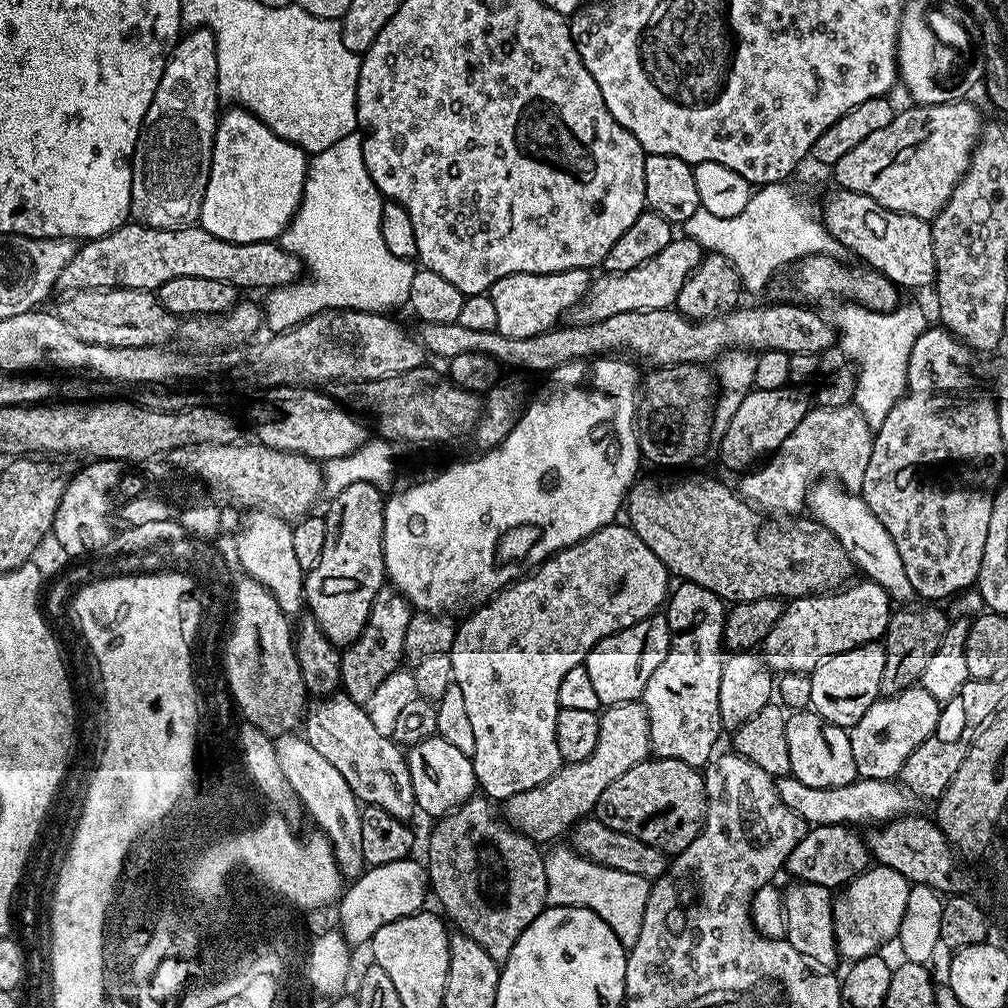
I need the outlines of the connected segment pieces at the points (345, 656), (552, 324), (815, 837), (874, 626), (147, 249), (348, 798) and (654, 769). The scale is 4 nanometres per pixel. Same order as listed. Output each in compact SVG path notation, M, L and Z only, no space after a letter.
M391 586L380 589L374 598L370 618L362 630L362 634L354 643L343 649L340 658L340 682L342 690L351 700L364 705L374 694L386 674L397 671L404 660L404 643L406 642L406 626L413 616L413 609L407 600Z
M583 268L574 270L562 270L561 272L515 272L506 278L498 278L494 286L490 289L490 295L494 302L494 311L498 318L496 331L506 338L530 338L534 334L542 334L557 327L560 320L569 315L572 307L586 294L590 283L590 276Z
M817 824L809 827L804 833L802 842L790 850L790 858L786 865L793 881L817 883L831 890L840 890L857 879L869 867L870 853L863 835L859 836L855 827L847 824Z
M867 578L861 581L861 584L852 582L837 591L826 592L822 596L798 596L789 599L782 618L778 618L774 630L766 634L762 645L762 659L769 669L776 674L811 673L812 669L834 654L842 654L851 648L879 641L888 628L888 619L892 616L894 604L889 600L886 590L882 590L882 586L878 586L873 580Z
M125 222L119 228L115 228L110 234L100 236L96 240L85 240L79 245L74 254L74 258L70 258L70 262L66 262L66 270L62 270L62 274L58 278L56 288L64 294L81 292L82 290L98 290L99 288L133 288L134 290L146 290L147 292L159 290L163 284L170 282L170 278L215 278L217 282L230 282L238 290L244 288L264 288L263 290L271 290L273 288L281 288L287 284L295 284L301 279L302 265L300 260L294 254L290 254L276 240L263 240L262 242L230 242L218 238L214 234L210 234L205 228L193 226L190 228L149 228L147 224L139 222Z
M285 734L275 737L276 757L282 774L286 774L289 793L300 799L308 816L317 824L319 831L332 843L332 853L340 873L345 878L355 878L366 871L362 854L362 805L356 795L346 786L346 778L327 758L322 758L314 746L300 734Z
M649 758L631 767L602 790L595 819L618 833L633 835L647 845L675 856L694 842L708 812L703 773L677 759Z

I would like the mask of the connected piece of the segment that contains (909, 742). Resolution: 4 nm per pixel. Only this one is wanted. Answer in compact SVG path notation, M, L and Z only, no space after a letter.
M913 686L896 696L875 700L862 718L848 732L850 750L854 750L856 774L862 780L891 780L899 777L902 762L914 754L922 742L937 731L942 720L941 701L934 699L925 688Z

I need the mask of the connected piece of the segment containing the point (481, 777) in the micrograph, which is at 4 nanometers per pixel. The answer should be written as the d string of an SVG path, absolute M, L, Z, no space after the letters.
M620 522L607 524L605 528L600 528L594 534L587 536L579 544L571 544L561 552L556 552L544 563L539 564L537 568L532 569L527 576L521 576L519 580L497 592L491 600L481 603L480 608L473 616L468 616L464 621L459 621L456 637L452 643L452 678L462 690L462 698L466 702L466 711L470 717L470 723L474 730L474 754L472 755L472 765L476 775L476 783L479 791L487 799L493 802L503 802L508 800L514 794L522 794L522 790L534 790L546 778L550 778L561 766L558 746L556 745L556 735L554 734L554 722L558 718L561 707L558 702L558 686L562 686L562 678L566 678L569 670L574 670L574 666L583 664L584 659L588 657L588 652L600 640L607 636L612 636L615 632L620 632L623 628L634 626L640 620L645 620L647 616L655 616L665 607L666 601L670 595L670 573L666 565L638 538L638 534L631 528Z

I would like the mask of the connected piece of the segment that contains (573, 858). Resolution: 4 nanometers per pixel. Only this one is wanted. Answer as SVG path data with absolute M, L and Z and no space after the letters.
M571 847L555 848L544 858L548 904L594 910L594 914L598 914L598 918L602 918L602 922L606 922L606 926L618 934L618 942L622 942L624 949L631 950L638 942L638 934L642 930L642 914L646 914L649 881L638 878L638 874L622 874L622 870L596 864L572 851Z

